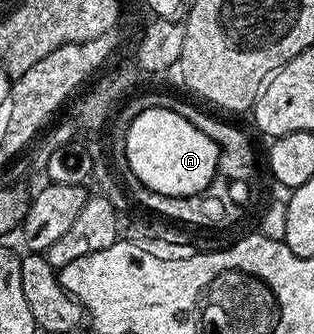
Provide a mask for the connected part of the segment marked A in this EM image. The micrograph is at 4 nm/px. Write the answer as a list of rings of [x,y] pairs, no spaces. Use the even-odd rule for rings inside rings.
[[[150,108],[134,116],[125,134],[125,156],[128,168],[146,188],[166,196],[201,194],[220,169],[220,150],[214,140],[166,108]]]

